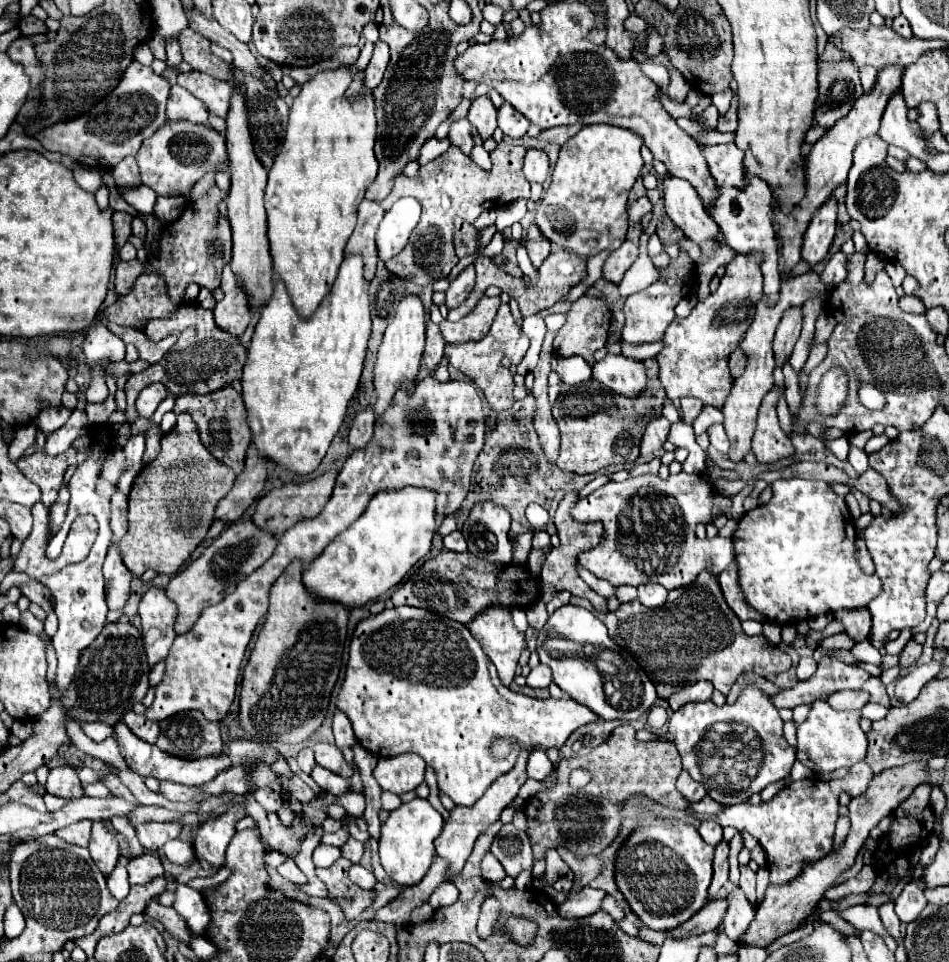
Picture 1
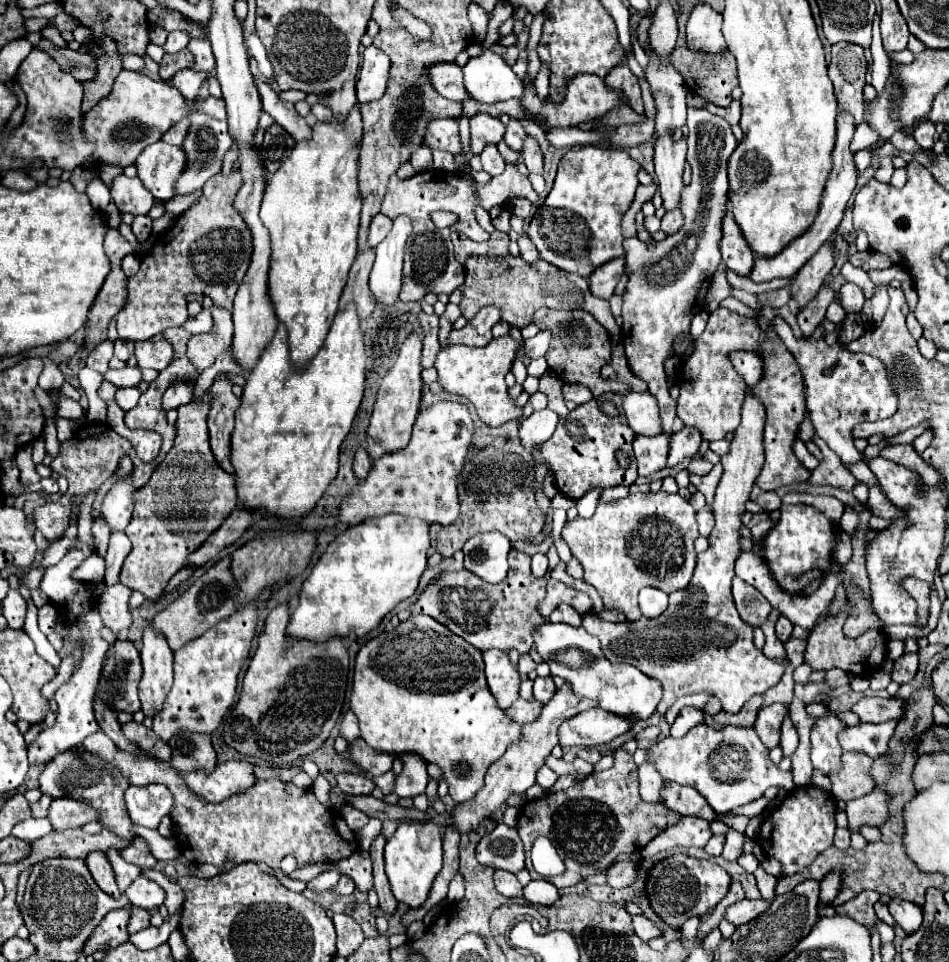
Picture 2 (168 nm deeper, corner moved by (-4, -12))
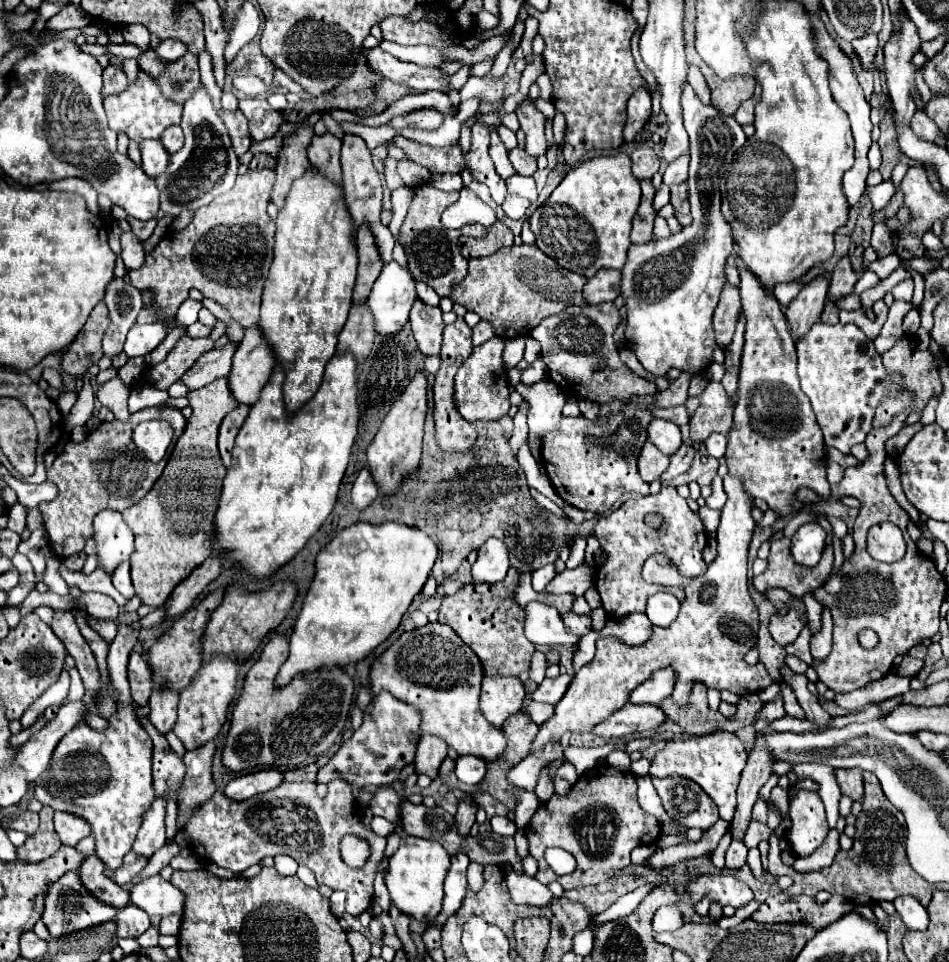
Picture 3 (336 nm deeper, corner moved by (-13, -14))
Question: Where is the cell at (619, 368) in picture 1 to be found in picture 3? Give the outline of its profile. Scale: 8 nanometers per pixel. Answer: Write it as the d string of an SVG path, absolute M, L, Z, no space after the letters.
M654 417L648 425L648 439L664 453L664 455L672 455L676 453L676 449L682 445L682 435L680 435L680 427L668 419L662 417Z

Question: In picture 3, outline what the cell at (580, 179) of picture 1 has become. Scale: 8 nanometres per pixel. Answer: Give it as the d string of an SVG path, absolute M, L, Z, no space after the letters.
M626 153L592 157L568 171L562 183L546 199L536 215L530 217L530 227L536 235L536 245L560 267L594 277L598 269L622 269L630 247L632 217L640 205L640 181L632 175L632 161Z

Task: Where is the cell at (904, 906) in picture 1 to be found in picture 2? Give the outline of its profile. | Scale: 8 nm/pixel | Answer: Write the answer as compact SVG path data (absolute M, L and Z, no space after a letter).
M899 897L891 899L887 907L889 907L893 919L897 921L897 925L903 927L905 933L913 933L915 929L919 929L919 925L921 925L921 907L917 907L911 901L899 899Z

